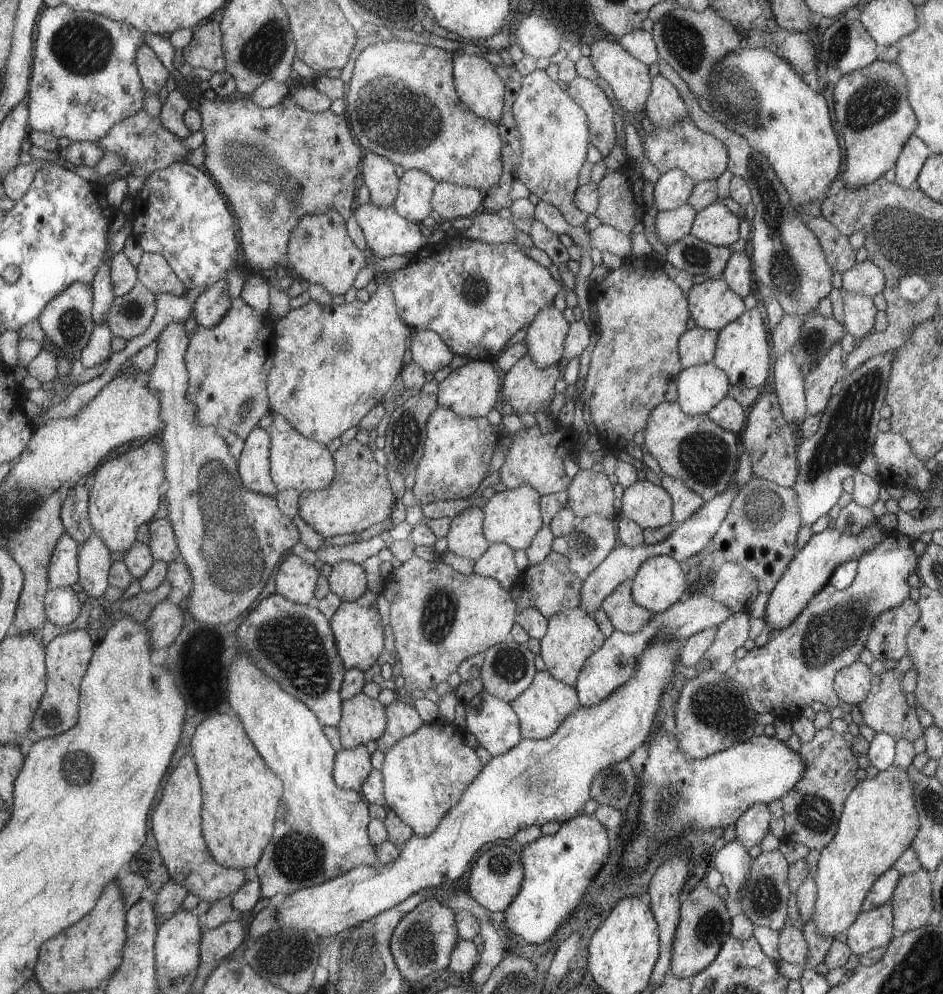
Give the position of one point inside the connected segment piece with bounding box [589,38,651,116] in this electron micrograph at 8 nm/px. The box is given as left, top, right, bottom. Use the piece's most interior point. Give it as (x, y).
(628, 77)

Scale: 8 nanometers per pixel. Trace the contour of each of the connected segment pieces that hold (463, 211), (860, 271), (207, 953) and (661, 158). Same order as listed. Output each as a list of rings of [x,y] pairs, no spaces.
[[[437,182],[432,195],[432,209],[443,220],[470,217],[482,204],[482,194],[474,187]]]
[[[867,260],[858,262],[854,268],[843,272],[841,290],[850,294],[867,294],[874,297],[882,293],[886,284],[887,277],[883,269]]]
[[[228,921],[214,929],[205,929],[200,944],[200,960],[216,966],[230,957],[246,938],[246,930],[239,921]]]
[[[686,116],[684,120],[678,120],[674,126],[666,128],[666,130],[655,127],[654,132],[650,132],[650,134],[642,130],[640,132],[644,154],[660,173],[680,169],[691,176],[696,183],[699,183],[717,180],[728,167],[730,157],[726,145],[719,137],[712,136],[711,133],[704,132],[695,125],[690,116]]]

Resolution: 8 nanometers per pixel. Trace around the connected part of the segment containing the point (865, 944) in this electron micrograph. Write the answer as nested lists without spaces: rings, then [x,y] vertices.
[[[886,903],[862,912],[848,928],[846,938],[851,952],[859,957],[875,948],[887,947],[892,940],[892,906]]]

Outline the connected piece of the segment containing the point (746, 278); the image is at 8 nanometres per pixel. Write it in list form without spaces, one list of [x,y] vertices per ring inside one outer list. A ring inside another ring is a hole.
[[[745,251],[731,252],[722,272],[722,279],[739,293],[748,296],[752,292],[752,261]]]

